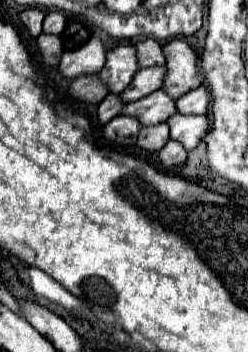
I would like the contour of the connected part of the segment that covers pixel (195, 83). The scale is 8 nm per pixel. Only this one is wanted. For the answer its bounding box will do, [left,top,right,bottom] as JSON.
[162,39,204,99]

